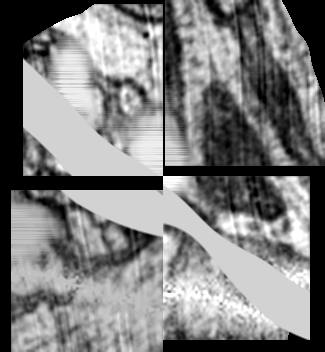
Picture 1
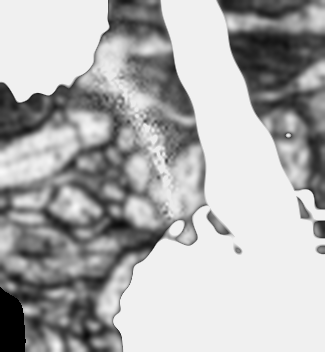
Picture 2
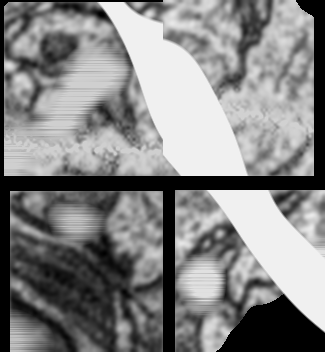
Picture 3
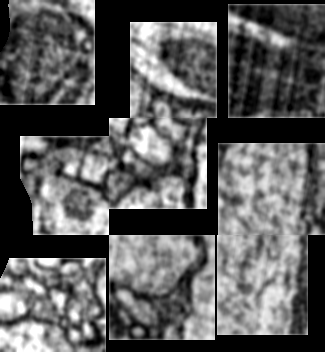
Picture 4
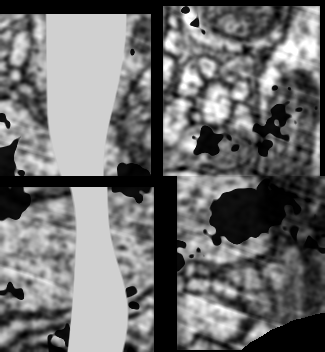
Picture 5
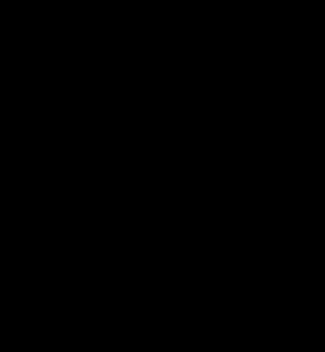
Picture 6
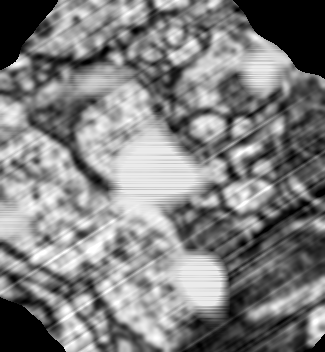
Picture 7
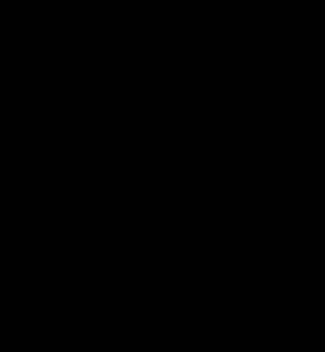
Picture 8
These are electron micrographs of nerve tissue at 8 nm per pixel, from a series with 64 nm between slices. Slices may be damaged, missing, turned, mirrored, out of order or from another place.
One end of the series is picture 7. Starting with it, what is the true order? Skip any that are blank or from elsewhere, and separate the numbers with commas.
7, 5, 4, 3, 2, 1

